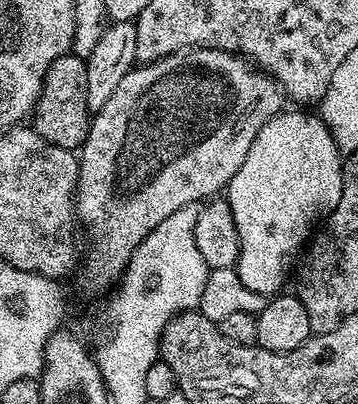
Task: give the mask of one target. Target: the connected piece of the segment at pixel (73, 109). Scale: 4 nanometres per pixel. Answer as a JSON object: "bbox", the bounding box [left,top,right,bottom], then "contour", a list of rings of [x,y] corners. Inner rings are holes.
{"bbox":[31,53,91,151],"contour":[[[75,53],[59,56],[47,68],[43,88],[31,116],[31,128],[43,140],[71,151],[80,149],[85,142],[91,112],[86,108],[87,68],[85,58]]]}

